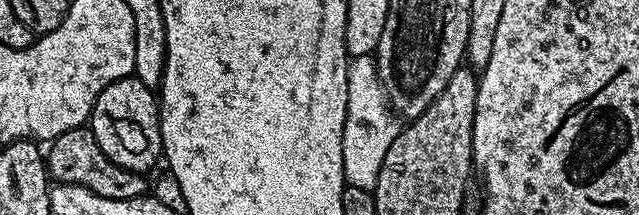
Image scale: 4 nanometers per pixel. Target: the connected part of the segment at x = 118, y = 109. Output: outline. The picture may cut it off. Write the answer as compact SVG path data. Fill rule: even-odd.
M131 74L112 83L94 101L88 127L93 132L100 150L112 158L121 168L130 172L149 173L154 163L163 155L162 135L158 125L159 101L152 93L151 85Z

